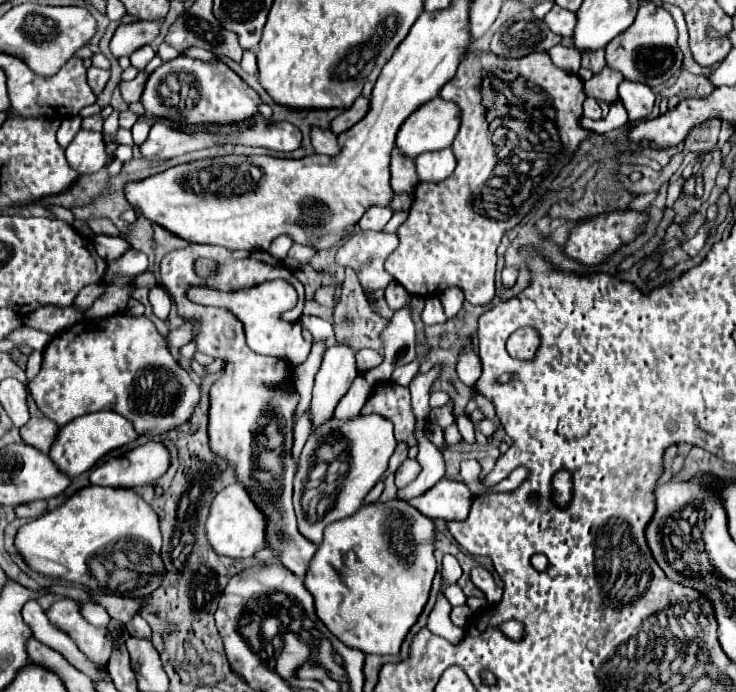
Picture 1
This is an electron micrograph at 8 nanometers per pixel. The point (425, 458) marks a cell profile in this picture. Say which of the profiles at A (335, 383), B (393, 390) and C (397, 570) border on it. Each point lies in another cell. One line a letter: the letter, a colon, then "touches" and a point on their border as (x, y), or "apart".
A: apart
B: touches (417, 437)
C: touches (401, 500)

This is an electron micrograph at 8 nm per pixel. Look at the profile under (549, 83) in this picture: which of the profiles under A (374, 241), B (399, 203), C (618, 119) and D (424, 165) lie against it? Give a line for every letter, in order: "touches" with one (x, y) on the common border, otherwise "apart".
A: touches (389, 254)
B: touches (411, 202)
C: touches (581, 126)
D: touches (448, 175)

